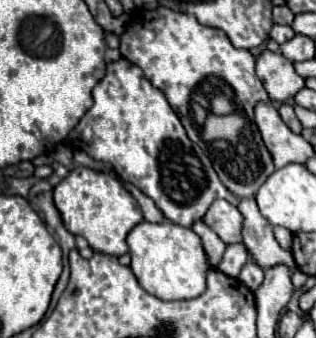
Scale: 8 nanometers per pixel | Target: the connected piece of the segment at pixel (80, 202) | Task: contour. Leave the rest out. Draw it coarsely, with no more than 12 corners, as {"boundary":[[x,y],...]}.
{"boundary":[[75,167],[55,187],[65,227],[121,257],[143,221],[113,173]]}

